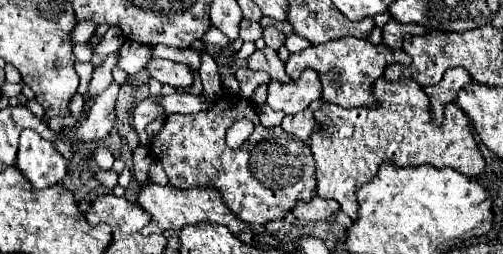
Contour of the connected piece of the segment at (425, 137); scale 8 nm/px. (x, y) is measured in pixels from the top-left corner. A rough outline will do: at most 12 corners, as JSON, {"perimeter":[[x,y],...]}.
{"perimeter":[[379,77],[377,109],[323,103],[317,195],[355,219],[385,159],[477,177],[485,161],[455,103],[431,123],[411,79]]}

